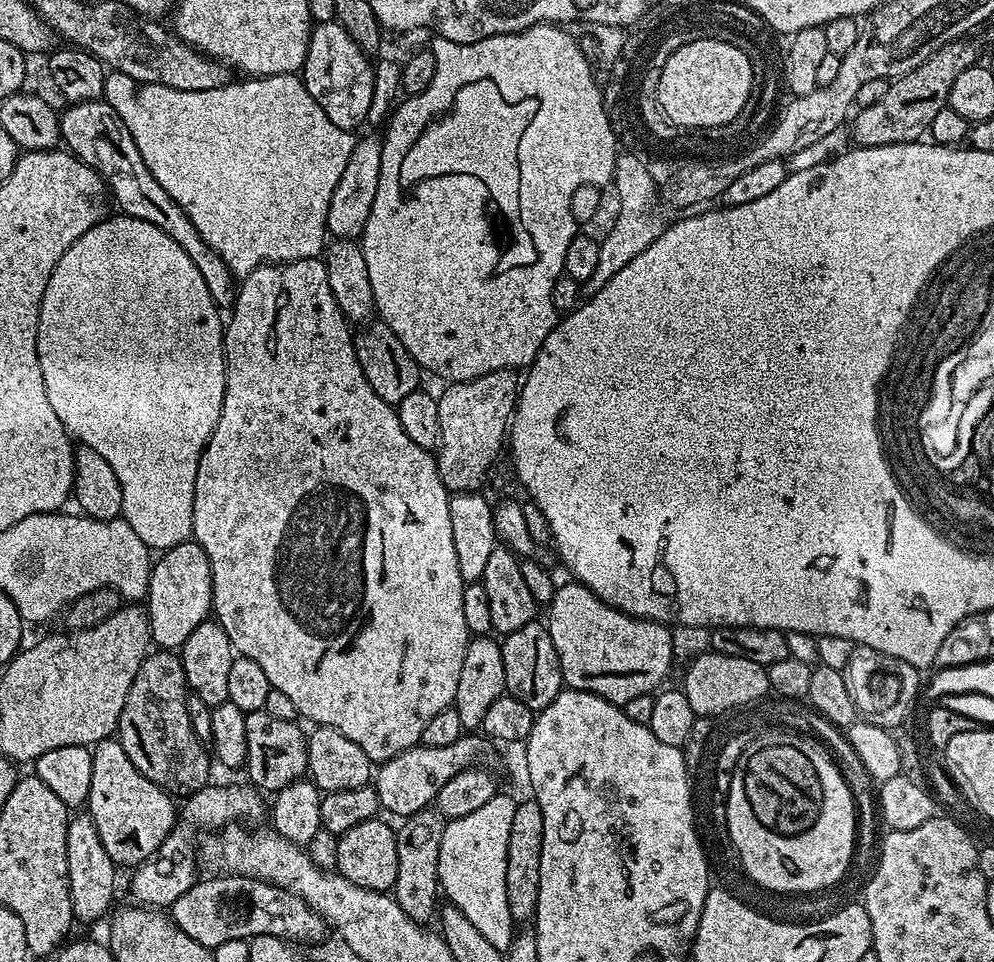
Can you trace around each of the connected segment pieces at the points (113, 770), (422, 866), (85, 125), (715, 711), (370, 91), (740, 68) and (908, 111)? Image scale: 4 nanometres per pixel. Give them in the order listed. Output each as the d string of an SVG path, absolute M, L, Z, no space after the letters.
M109 738L99 740L98 743L91 745L92 761L94 762L92 776L90 778L90 794L86 805L87 815L92 817L94 826L98 826L98 838L102 838L102 846L106 846L106 854L117 866L132 864L139 866L143 860L149 860L156 855L156 851L162 846L162 842L172 833L172 828L178 819L178 808L174 803L173 797L169 793L163 792L150 778L146 778L126 758L126 750L122 750L119 739Z
M426 807L413 816L405 816L396 828L396 845L398 846L398 878L394 889L394 899L398 906L414 922L427 925L428 919L438 912L438 850L442 846L442 834L446 821L439 811Z
M103 98L87 100L81 104L69 103L67 107L65 112L59 113L60 139L66 145L67 151L71 152L77 160L89 164L95 172L100 173L115 207L117 204L120 207L117 209L123 215L133 216L142 222L150 222L150 226L158 226L158 230L170 234L170 238L174 238L174 242L178 242L178 246L182 246L182 250L190 254L190 262L198 266L216 307L221 310L231 309L238 291L235 276L222 258L219 258L217 252L206 245L202 234L194 230L194 222L190 222L182 206L178 206L178 202L174 202L174 198L170 198L170 194L162 190L158 178L150 174L122 118L118 118L118 114L112 111L112 107Z
M705 650L688 664L684 672L682 690L686 698L690 698L690 706L697 717L715 718L731 708L740 710L745 704L763 701L769 695L767 667L758 662L750 662L746 658L738 658L730 654L718 654Z
M335 20L325 24L316 24L312 30L310 46L302 69L302 79L310 98L326 110L326 118L342 130L352 132L361 123L367 121L370 110L370 98L374 98L374 64L373 61L346 34L346 30Z
M712 40L692 41L675 51L667 60L668 68L662 69L660 101L667 116L678 118L682 124L717 124L718 118L733 116L735 108L751 94L752 74L750 58L740 49L729 47L726 42Z
M968 38L952 40L934 54L930 54L930 58L922 62L922 66L910 70L904 76L897 76L891 81L886 94L882 94L882 98L878 98L874 106L860 108L851 117L851 143L861 148L873 148L919 141L927 133L930 122L934 122L938 110L946 107L950 98L950 86L954 86L954 78L958 78L962 70L977 63L976 48L970 41L971 39Z

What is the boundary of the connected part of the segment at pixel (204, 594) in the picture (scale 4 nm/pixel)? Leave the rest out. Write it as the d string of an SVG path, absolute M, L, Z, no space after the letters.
M183 540L178 546L165 548L155 557L150 586L146 597L148 625L152 631L152 644L160 650L178 650L190 638L190 633L204 620L209 619L212 612L212 575L210 574L210 558L206 558L206 550L195 540Z

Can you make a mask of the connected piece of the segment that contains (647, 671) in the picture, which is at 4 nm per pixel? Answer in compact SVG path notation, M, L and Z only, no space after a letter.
M561 583L553 594L553 600L546 606L546 627L558 654L560 673L565 685L574 690L598 694L598 698L606 698L606 702L621 706L630 702L630 698L655 693L665 683L663 680L672 668L673 629L667 624L658 623L657 620L627 616L622 610L611 608L606 602L602 602L584 584L571 583Z

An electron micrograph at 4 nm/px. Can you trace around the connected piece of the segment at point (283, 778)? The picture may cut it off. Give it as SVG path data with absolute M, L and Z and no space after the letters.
M263 710L246 715L246 773L253 788L264 794L282 791L290 782L305 779L308 770L308 738L296 720L282 722Z

